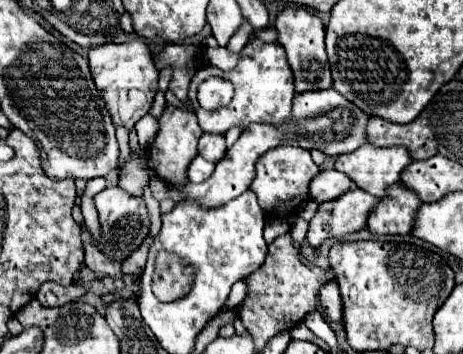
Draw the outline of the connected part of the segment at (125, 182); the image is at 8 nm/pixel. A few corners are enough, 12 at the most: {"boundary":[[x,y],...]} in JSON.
{"boundary":[[129,130],[131,154],[121,166],[119,186],[143,196],[149,172],[139,162],[137,132]]}

